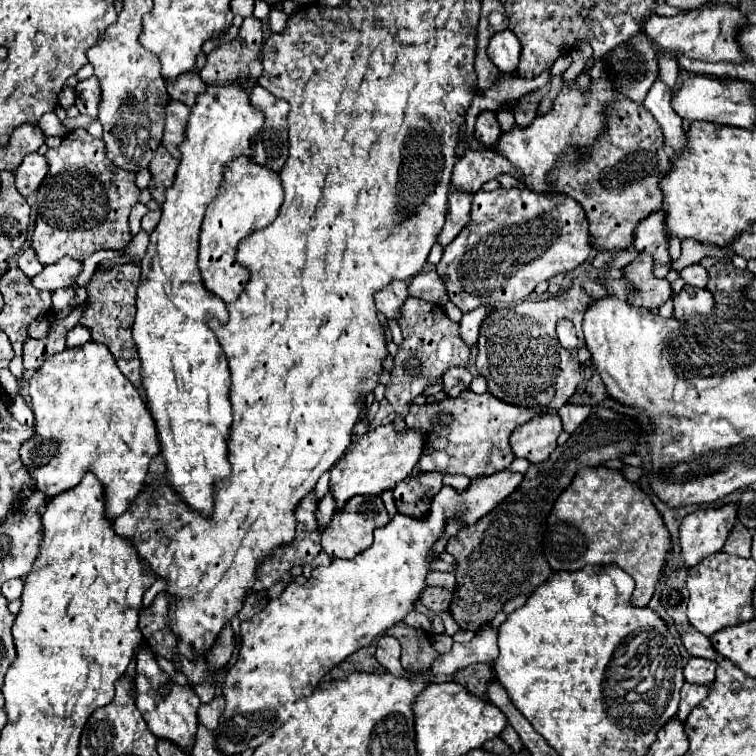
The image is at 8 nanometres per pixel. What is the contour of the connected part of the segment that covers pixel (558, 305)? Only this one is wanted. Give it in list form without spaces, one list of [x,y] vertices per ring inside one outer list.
[[[573,283],[563,295],[545,301],[521,301],[511,307],[493,309],[481,325],[477,341],[477,371],[487,381],[487,391],[505,403],[519,407],[545,407],[559,411],[573,397],[579,385],[577,351],[567,351],[557,343],[555,325],[559,319],[573,321],[583,345],[581,321],[595,299],[583,291],[583,283]]]

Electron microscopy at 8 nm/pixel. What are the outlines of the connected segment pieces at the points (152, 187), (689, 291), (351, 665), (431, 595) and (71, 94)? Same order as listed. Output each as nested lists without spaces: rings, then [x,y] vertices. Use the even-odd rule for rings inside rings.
[[[161,145],[151,163],[149,163],[149,173],[151,173],[151,183],[149,183],[149,191],[153,195],[153,199],[161,205],[165,201],[165,189],[171,187],[173,179],[175,179],[175,169],[177,169],[179,161],[173,159],[167,149]]]
[[[685,285],[683,291],[673,299],[675,311],[673,317],[687,317],[695,313],[711,313],[713,311],[713,295],[707,289],[695,289]]]
[[[369,645],[365,649],[359,649],[357,653],[353,653],[347,663],[345,663],[347,671],[377,671],[379,663],[375,659],[375,647]]]
[[[425,587],[421,595],[421,603],[433,611],[449,611],[451,591],[443,587]]]
[[[71,77],[65,85],[63,85],[63,89],[59,91],[59,105],[63,107],[63,109],[69,109],[71,105],[73,105],[73,101],[75,101],[75,85],[77,85],[77,77]]]

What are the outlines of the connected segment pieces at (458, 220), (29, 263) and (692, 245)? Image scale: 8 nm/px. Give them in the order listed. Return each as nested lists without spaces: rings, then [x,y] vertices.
[[[453,191],[449,195],[449,207],[447,207],[447,223],[443,225],[443,231],[439,233],[439,245],[447,247],[453,237],[459,235],[459,231],[467,225],[469,221],[469,211],[471,211],[471,193],[465,191]]]
[[[31,247],[25,249],[25,251],[19,255],[17,265],[19,265],[19,269],[21,269],[27,277],[35,277],[35,275],[39,275],[41,269],[43,269],[43,265],[35,259],[35,251],[33,251]]]
[[[685,239],[681,242],[681,256],[679,259],[672,261],[671,269],[681,270],[691,264],[699,263],[706,256],[717,259],[731,259],[734,255],[724,247]]]

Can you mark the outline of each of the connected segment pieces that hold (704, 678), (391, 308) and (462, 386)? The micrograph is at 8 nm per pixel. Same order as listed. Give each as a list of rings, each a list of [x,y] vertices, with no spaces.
[[[691,657],[683,673],[685,673],[685,679],[693,685],[711,685],[715,681],[715,669],[717,669],[715,661]]]
[[[391,281],[387,287],[383,287],[383,291],[375,293],[375,307],[385,317],[395,319],[399,315],[401,305],[407,299],[407,295],[409,295],[409,291],[407,291],[405,281]]]
[[[451,367],[443,373],[443,391],[449,397],[457,397],[461,391],[465,391],[471,383],[473,375],[465,367]]]

